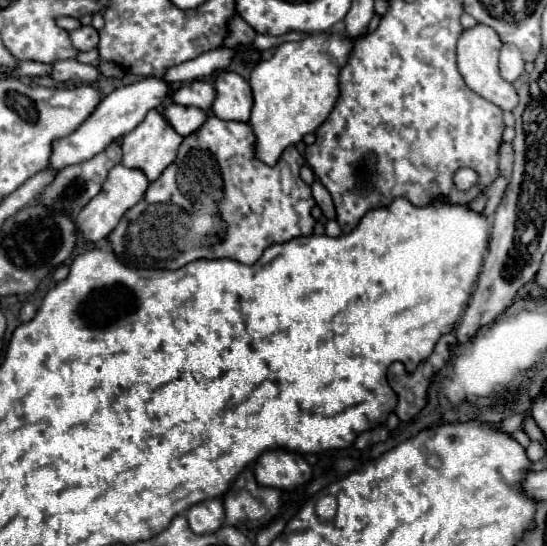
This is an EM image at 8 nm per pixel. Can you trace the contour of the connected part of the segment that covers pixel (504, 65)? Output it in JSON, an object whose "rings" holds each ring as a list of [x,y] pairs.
{"rings":[[[503,45],[501,47],[501,57],[499,57],[499,73],[505,81],[513,83],[519,79],[519,75],[525,71],[525,61],[519,53],[519,49],[515,49],[515,45]]]}

